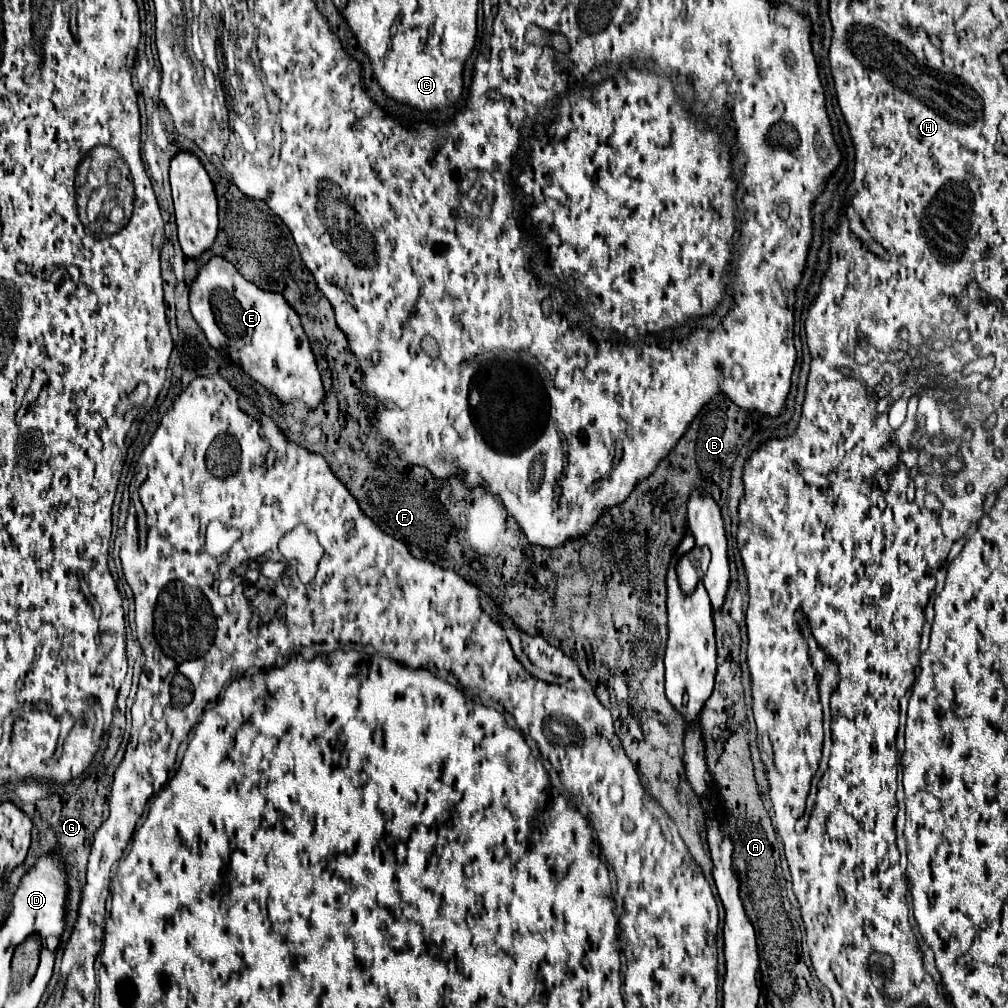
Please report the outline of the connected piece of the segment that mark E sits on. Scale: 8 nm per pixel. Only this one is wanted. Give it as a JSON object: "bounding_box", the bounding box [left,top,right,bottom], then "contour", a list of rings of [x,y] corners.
{"bounding_box":[189,256,325,408],"contour":[[[213,256],[193,278],[189,304],[209,344],[213,348],[235,348],[237,362],[241,358],[241,368],[279,400],[301,400],[307,408],[317,408],[323,402],[325,390],[309,340],[301,328],[297,312],[279,292],[257,288],[243,278],[233,262]]]}

